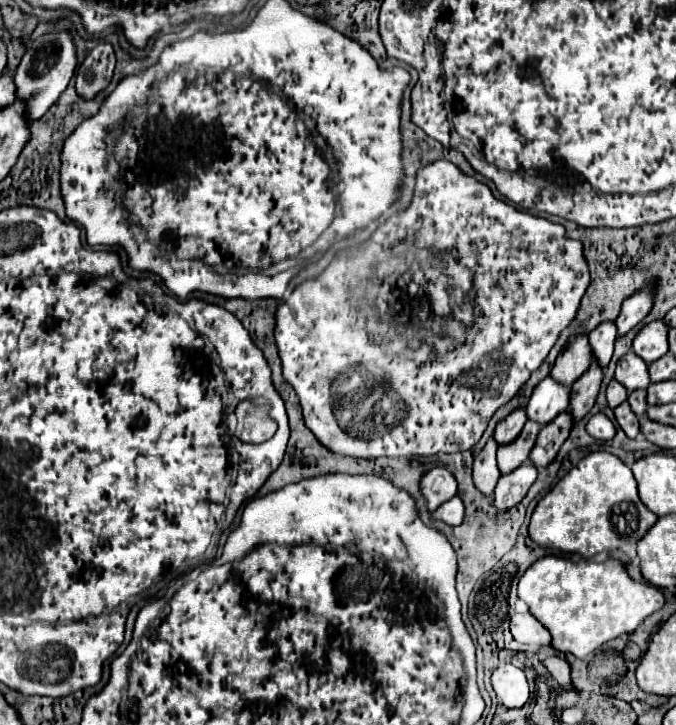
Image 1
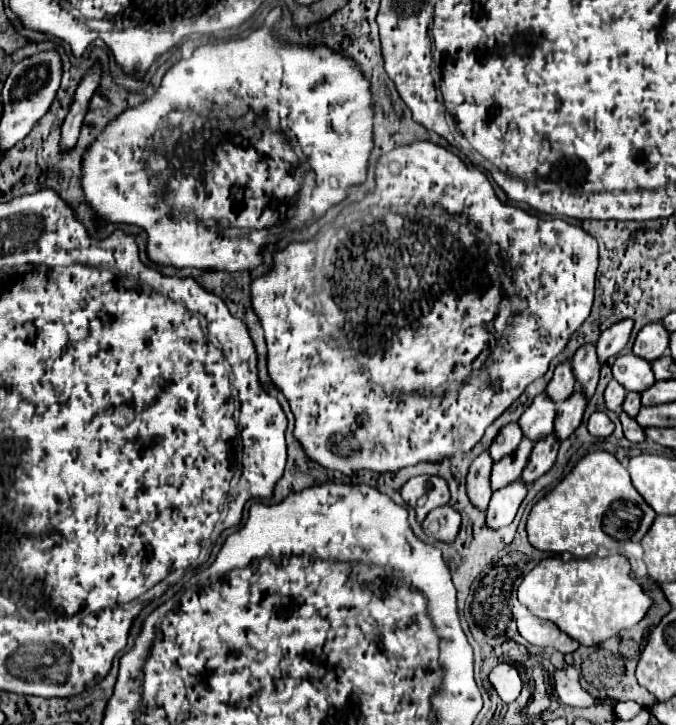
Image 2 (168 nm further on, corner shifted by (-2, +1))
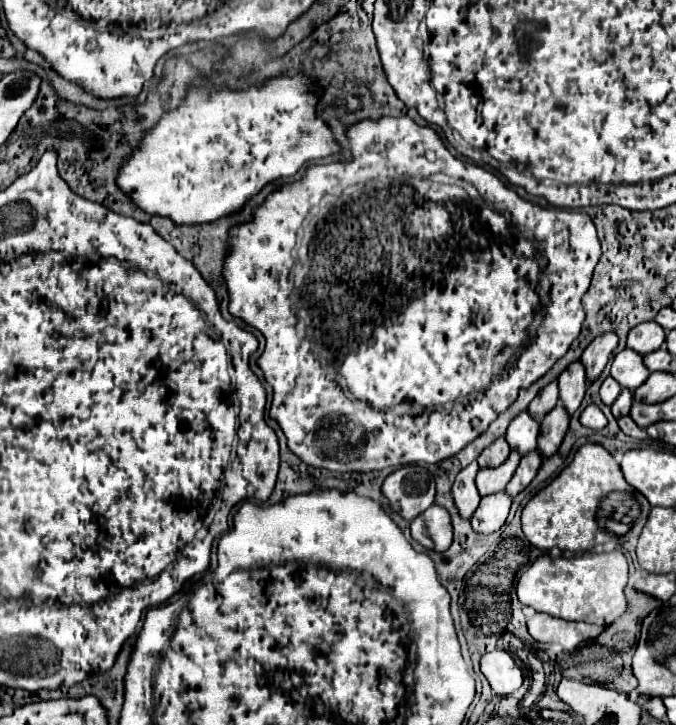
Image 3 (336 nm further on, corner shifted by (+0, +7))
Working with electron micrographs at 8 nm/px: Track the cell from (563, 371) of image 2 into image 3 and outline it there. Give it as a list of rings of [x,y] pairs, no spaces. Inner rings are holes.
[[[550,382],[528,406],[528,412],[534,416],[534,420],[542,420],[554,406],[558,404],[558,384]]]

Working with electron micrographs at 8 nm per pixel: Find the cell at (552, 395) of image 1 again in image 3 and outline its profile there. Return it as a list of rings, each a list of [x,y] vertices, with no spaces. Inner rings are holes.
[[[522,412],[520,416],[516,416],[504,434],[506,442],[510,444],[510,450],[518,452],[520,456],[534,452],[538,428],[540,428],[540,424],[528,412]]]

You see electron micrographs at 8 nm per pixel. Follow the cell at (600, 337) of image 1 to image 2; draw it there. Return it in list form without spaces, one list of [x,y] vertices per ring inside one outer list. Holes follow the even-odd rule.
[[[594,344],[580,346],[572,358],[572,364],[582,392],[588,394],[586,398],[592,398],[600,378],[600,362],[596,360],[596,346]]]

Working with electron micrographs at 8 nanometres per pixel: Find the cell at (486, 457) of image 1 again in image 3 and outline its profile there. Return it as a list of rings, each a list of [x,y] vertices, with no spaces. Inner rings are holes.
[[[472,462],[468,464],[464,470],[458,472],[454,484],[452,484],[452,496],[454,496],[454,504],[458,508],[458,514],[462,518],[470,518],[480,502],[480,496],[478,496],[478,490],[476,490],[476,484],[474,484],[474,476],[478,472],[478,464]]]

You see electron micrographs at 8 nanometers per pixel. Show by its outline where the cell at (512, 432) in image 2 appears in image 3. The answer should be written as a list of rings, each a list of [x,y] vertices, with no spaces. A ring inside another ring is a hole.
[[[498,438],[496,442],[492,442],[480,456],[478,456],[478,466],[480,468],[496,468],[500,464],[506,462],[510,454],[510,448],[506,444],[504,438]]]

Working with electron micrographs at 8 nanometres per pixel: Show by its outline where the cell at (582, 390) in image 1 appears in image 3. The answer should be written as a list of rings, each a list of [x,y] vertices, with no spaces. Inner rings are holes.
[[[556,406],[552,412],[544,416],[540,422],[540,432],[538,432],[538,452],[544,458],[550,458],[560,442],[564,440],[564,434],[568,430],[568,414],[562,406]]]

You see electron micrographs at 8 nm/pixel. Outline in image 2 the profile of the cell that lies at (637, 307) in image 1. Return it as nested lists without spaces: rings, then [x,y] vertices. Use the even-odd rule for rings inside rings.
[[[620,320],[616,324],[612,324],[608,330],[604,330],[596,342],[596,350],[598,350],[598,358],[600,362],[606,362],[610,356],[616,356],[622,352],[622,348],[626,346],[630,332],[632,332],[634,322],[632,320]]]

